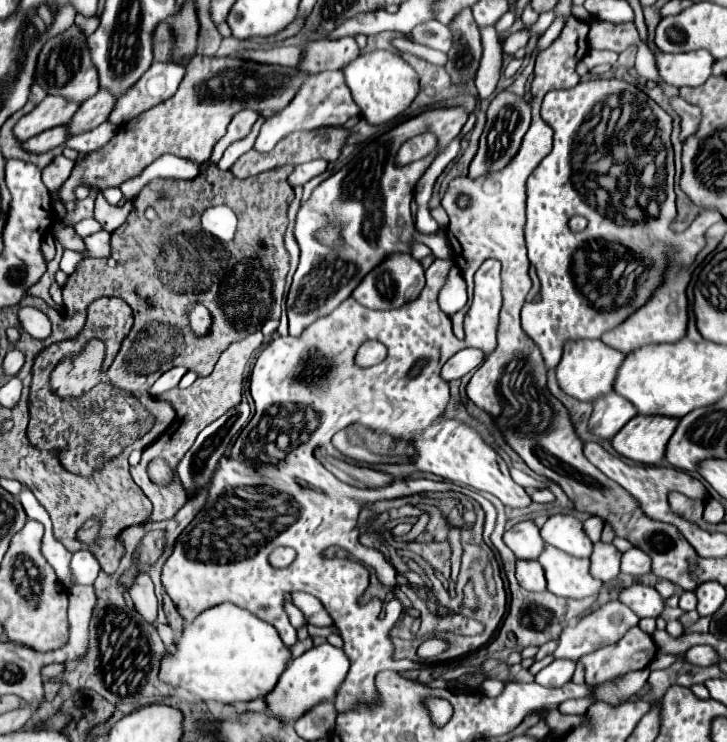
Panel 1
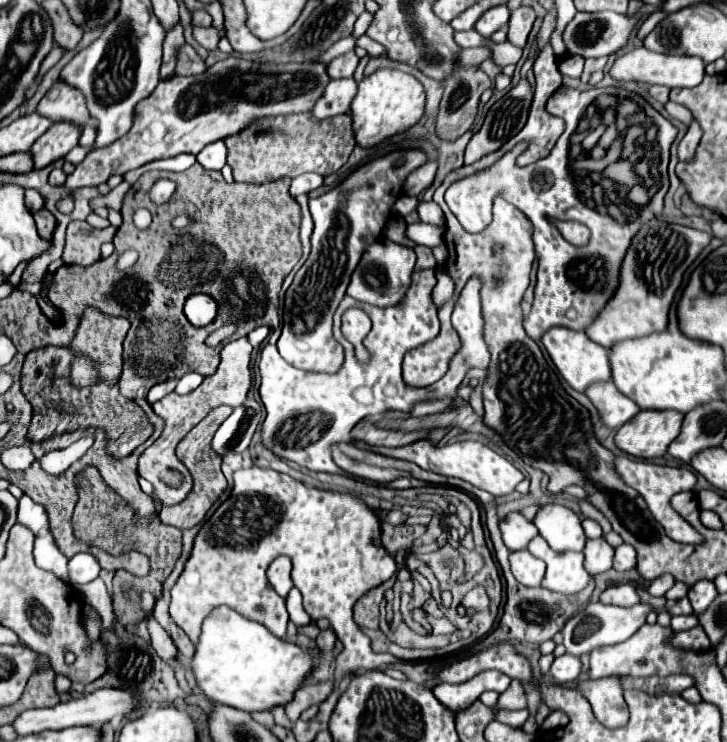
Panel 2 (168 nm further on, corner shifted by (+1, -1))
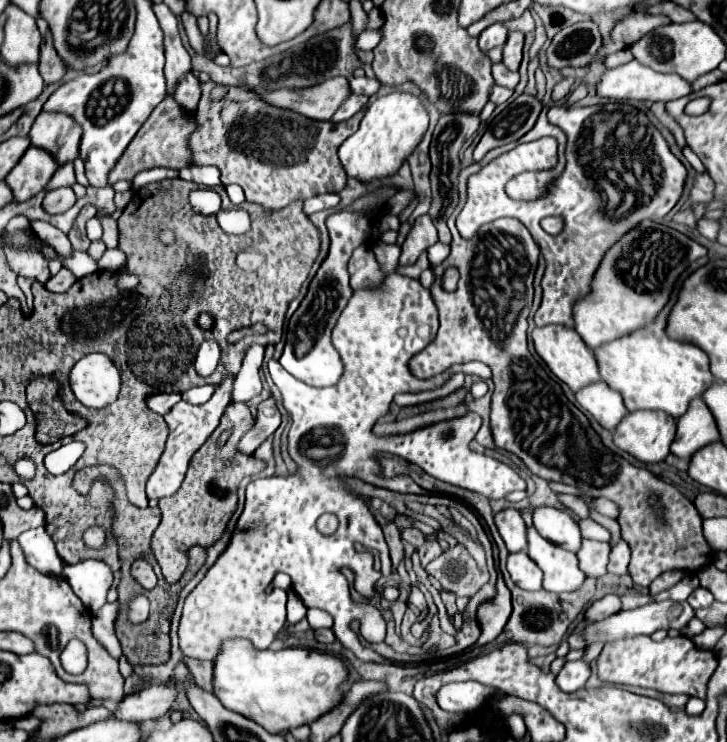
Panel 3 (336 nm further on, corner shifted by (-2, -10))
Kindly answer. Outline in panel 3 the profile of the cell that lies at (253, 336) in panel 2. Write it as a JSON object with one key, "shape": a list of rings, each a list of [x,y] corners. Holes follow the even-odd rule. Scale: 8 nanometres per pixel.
{"shape":[[[253,344],[243,358],[241,370],[235,380],[235,390],[233,390],[233,400],[247,402],[253,396],[261,392],[261,380],[259,380],[259,368],[263,362],[263,352],[265,348],[261,344]]]}

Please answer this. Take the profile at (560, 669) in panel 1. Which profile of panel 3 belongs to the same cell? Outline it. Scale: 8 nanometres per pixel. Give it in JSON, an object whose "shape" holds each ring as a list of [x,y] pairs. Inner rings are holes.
{"shape":[[[583,660],[577,662],[567,662],[563,670],[557,674],[557,686],[563,692],[575,692],[585,686],[587,678],[591,676],[591,666]]]}

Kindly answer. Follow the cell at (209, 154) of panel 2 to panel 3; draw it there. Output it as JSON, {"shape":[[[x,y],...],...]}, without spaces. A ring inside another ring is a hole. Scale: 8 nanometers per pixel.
{"shape":[[[193,164],[189,168],[179,170],[179,176],[185,178],[185,180],[191,180],[191,182],[209,186],[209,188],[221,184],[221,172],[215,166],[197,166],[197,164]]]}

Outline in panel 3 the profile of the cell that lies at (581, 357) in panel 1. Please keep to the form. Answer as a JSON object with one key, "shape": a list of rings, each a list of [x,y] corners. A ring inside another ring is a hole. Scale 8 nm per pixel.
{"shape":[[[543,326],[533,330],[533,344],[537,354],[545,360],[545,364],[551,368],[551,372],[563,380],[573,392],[579,388],[585,388],[587,384],[599,382],[599,366],[595,360],[593,350],[587,348],[587,344],[581,340],[581,336],[573,328],[563,328],[563,326]]]}

